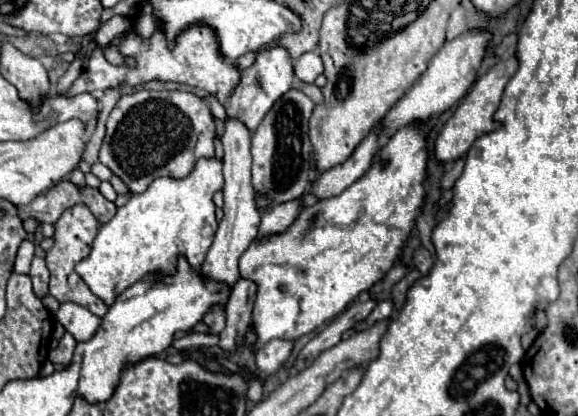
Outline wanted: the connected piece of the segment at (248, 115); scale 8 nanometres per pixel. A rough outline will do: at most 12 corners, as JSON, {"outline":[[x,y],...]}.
{"outline":[[286,47],[262,49],[226,103],[252,131],[290,91]]}

